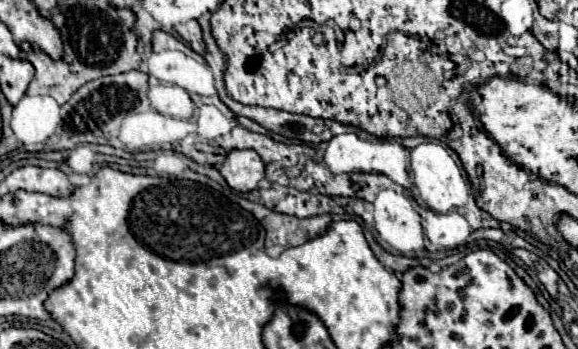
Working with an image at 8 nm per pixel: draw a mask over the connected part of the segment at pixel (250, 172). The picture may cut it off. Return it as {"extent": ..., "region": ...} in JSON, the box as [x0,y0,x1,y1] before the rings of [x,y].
{"extent":[219,150,265,192],"region":[[[231,150],[219,172],[233,190],[253,192],[265,178],[265,164],[255,150]]]}

